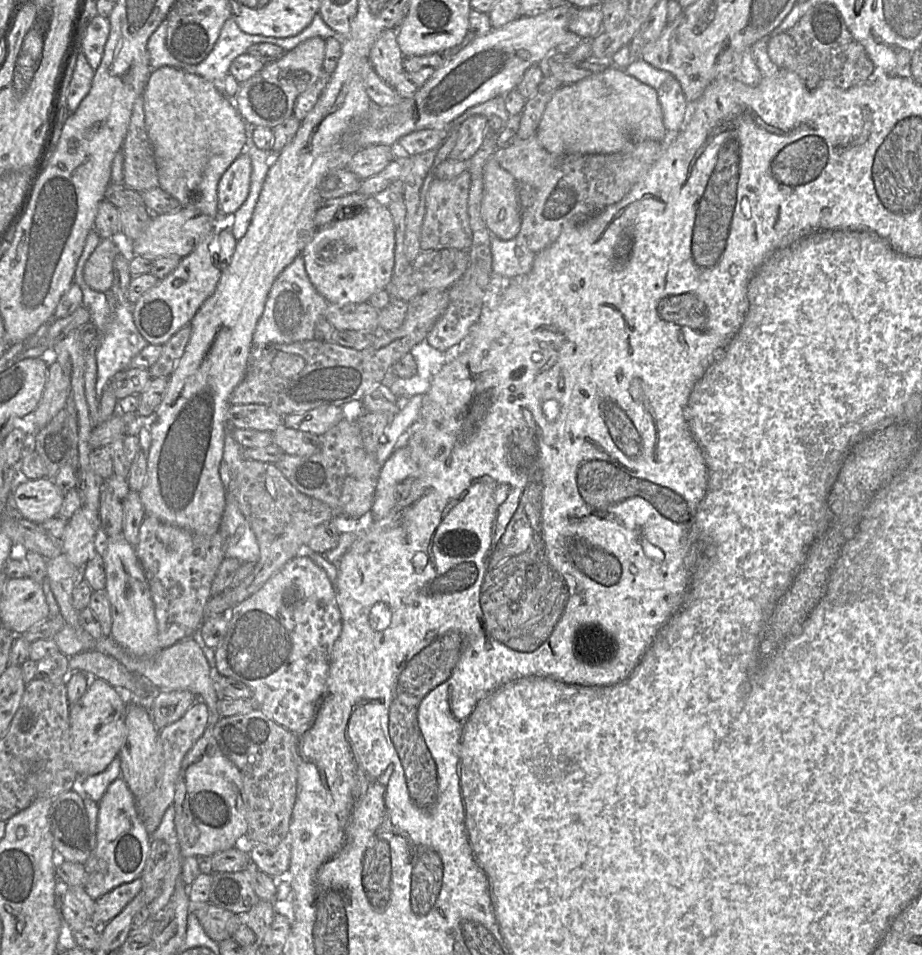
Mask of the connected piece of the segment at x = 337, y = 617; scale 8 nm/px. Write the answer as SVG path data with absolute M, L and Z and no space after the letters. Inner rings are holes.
M298 556L287 562L258 591L230 610L226 634L215 648L216 668L222 676L249 686L257 708L298 735L310 726L313 707L326 688L332 649L341 630L342 618L335 587L326 572L308 556Z

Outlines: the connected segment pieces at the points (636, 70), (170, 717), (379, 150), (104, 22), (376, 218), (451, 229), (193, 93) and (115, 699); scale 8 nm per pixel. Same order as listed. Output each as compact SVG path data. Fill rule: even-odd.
M636 59L623 70L657 91L665 128L669 134L676 133L685 120L687 108L678 80L671 73L655 68L643 59Z
M187 690L160 691L148 709L149 716L161 730L182 718L197 700L198 696Z
M373 145L357 150L347 168L359 179L369 178L382 171L393 160L393 147L388 145Z
M97 15L87 27L81 41L81 51L88 63L96 70L103 57L104 47L110 32L108 17Z
M383 194L369 196L362 204L344 207L340 210L344 218L318 229L302 250L309 279L328 303L367 302L372 294L384 290L392 280L395 226L387 202L381 198Z
M468 171L451 180L434 178L426 195L426 212L420 233L421 251L454 248L469 250L473 233L468 215L468 198L471 175Z
M163 66L152 70L143 91L145 126L153 146L159 187L179 201L182 208L195 208L218 219L218 183L235 159L245 150L246 122L234 100L217 91L203 77L181 69Z
M97 678L83 696L69 707L71 762L79 778L102 772L126 740L127 703L121 693L107 681Z

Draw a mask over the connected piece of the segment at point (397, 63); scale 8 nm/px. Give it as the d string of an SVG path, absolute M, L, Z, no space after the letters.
M396 29L381 32L369 55L369 61L374 71L390 87L394 87L398 83L399 75L404 71L403 58L397 42Z

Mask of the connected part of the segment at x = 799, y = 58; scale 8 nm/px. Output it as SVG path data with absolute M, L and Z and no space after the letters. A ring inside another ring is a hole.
M829 4L813 6L792 28L770 36L767 52L779 69L795 72L809 89L826 80L841 89L848 89L867 81L875 69L864 47L849 32L841 14Z

